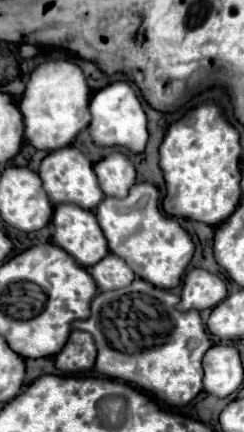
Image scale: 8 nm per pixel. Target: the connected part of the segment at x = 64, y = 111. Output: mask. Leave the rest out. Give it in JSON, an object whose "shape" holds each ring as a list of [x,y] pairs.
{"shape":[[[49,58],[43,64],[37,64],[29,74],[23,98],[19,100],[19,110],[25,118],[25,138],[39,150],[69,146],[91,120],[89,102],[91,90],[79,64],[65,58]]]}

